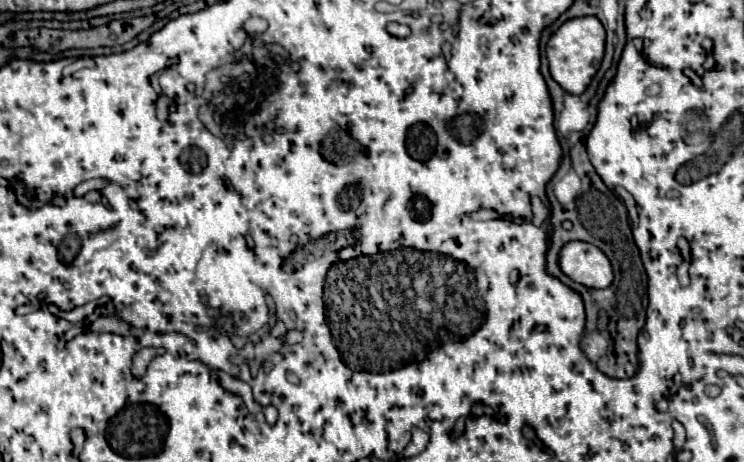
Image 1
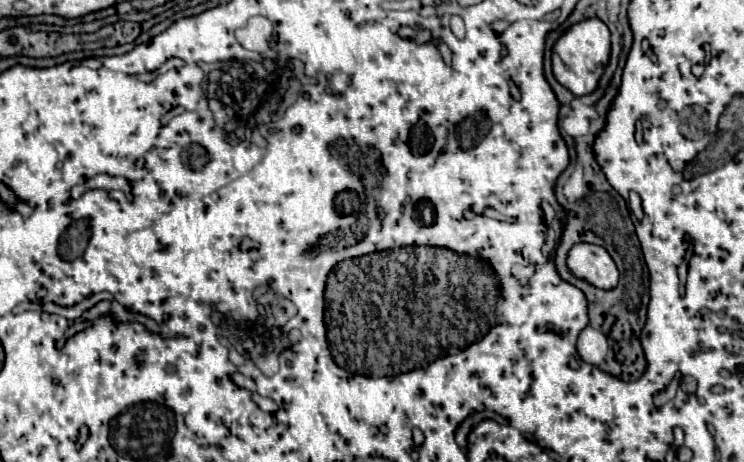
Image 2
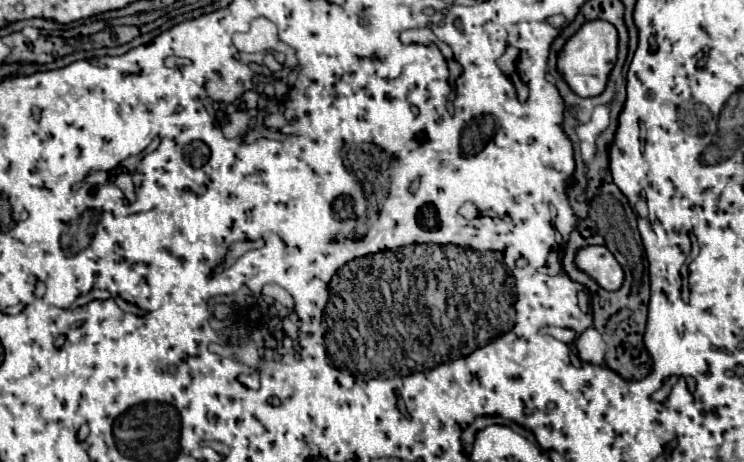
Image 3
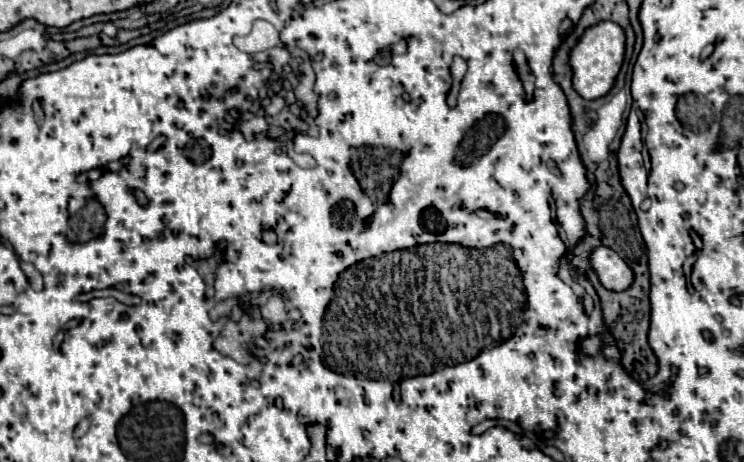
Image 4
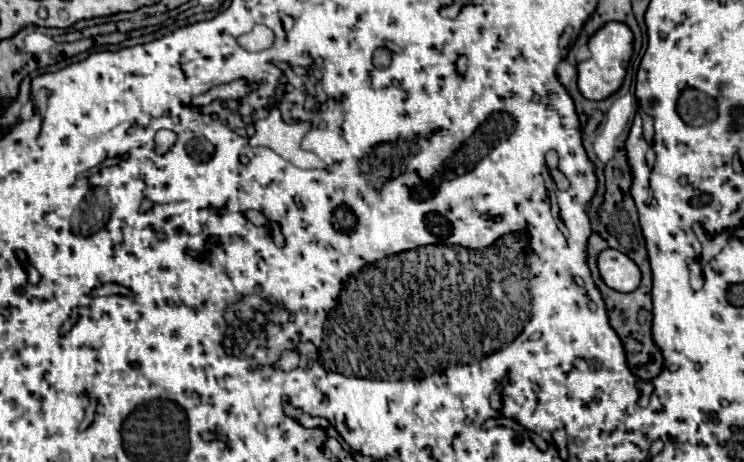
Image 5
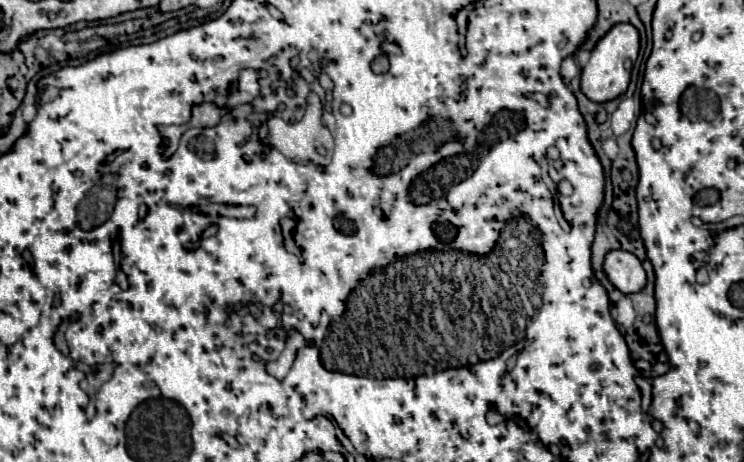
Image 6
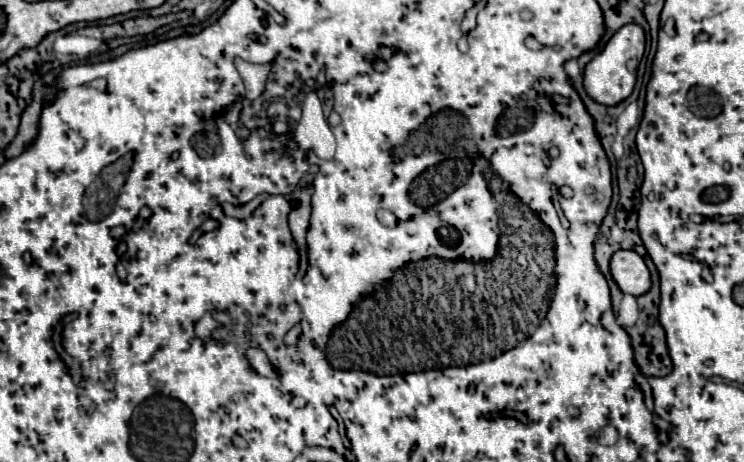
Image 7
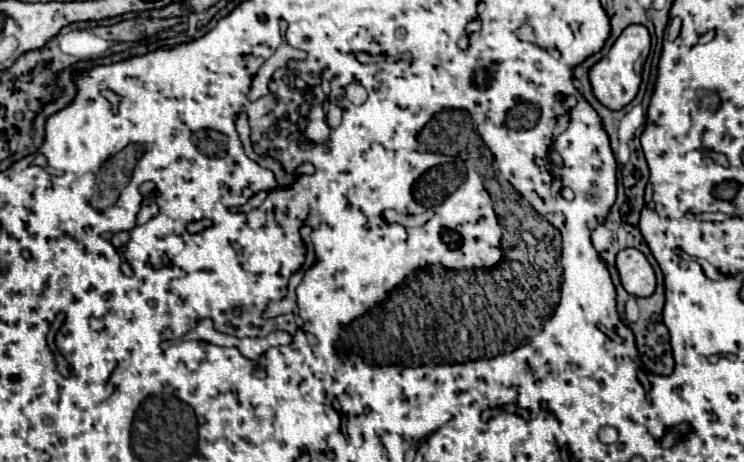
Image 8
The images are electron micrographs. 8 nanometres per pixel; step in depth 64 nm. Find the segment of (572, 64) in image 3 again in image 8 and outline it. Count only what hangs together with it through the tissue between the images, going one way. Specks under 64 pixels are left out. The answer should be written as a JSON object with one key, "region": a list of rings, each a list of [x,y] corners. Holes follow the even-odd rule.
{"region":[[[632,24],[628,26],[620,38],[614,42],[612,50],[608,52],[606,58],[602,58],[592,70],[590,70],[590,82],[592,82],[592,90],[596,94],[596,98],[610,110],[622,110],[626,104],[630,104],[638,90],[640,90],[640,82],[642,78],[634,72],[634,62],[640,58],[640,54],[650,48],[650,32],[646,26],[638,26]]]}

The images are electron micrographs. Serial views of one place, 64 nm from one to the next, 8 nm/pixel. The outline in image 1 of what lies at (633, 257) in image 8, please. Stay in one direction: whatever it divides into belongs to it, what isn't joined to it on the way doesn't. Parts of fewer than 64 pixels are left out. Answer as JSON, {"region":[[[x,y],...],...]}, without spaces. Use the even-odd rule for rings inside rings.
{"region":[[[568,242],[560,252],[560,266],[566,276],[588,288],[608,288],[614,280],[608,256],[588,242]]]}

